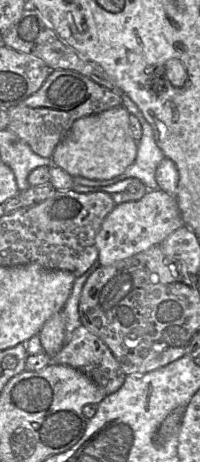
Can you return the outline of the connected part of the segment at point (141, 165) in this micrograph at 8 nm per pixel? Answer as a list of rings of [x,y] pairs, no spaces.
[[[121,93],[121,105],[136,116],[142,128],[142,135],[137,142],[135,161],[120,175],[111,179],[88,179],[82,176],[72,176],[74,183],[82,186],[99,187],[112,185],[127,178],[137,178],[146,185],[148,190],[161,190],[156,181],[156,169],[165,155],[157,145],[151,125],[147,122],[138,106],[125,93]]]

